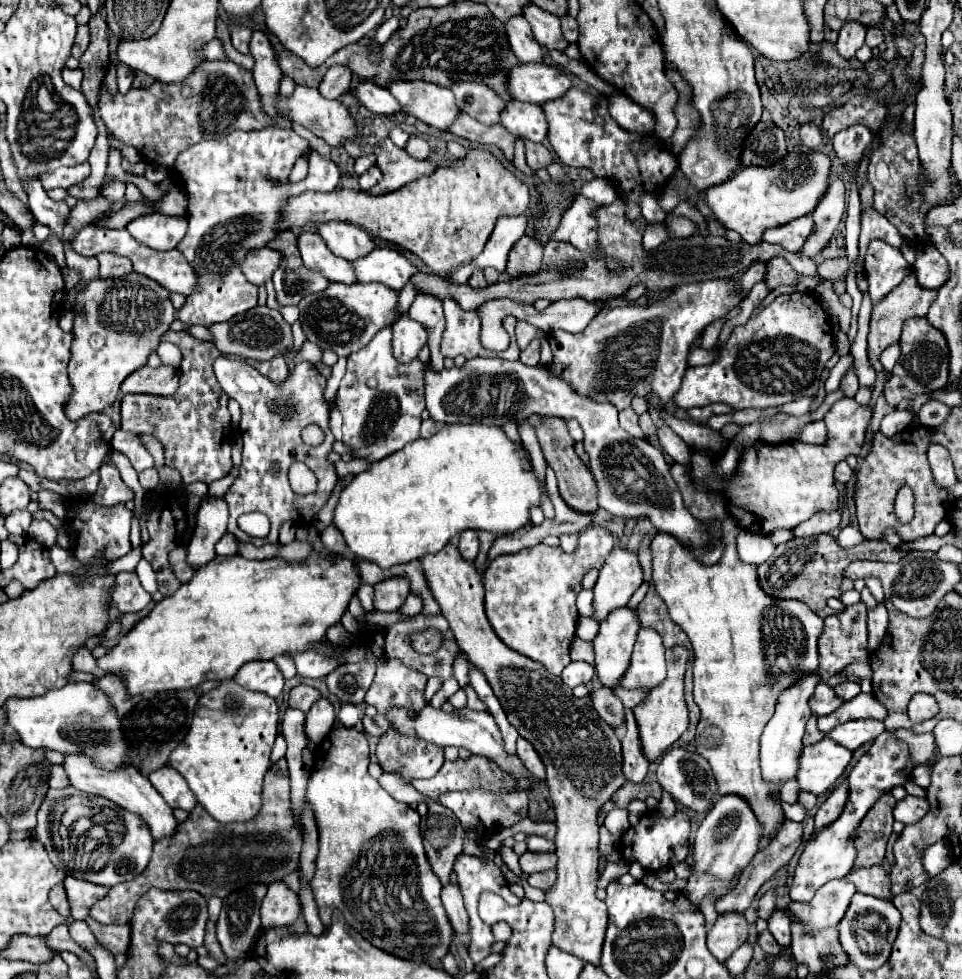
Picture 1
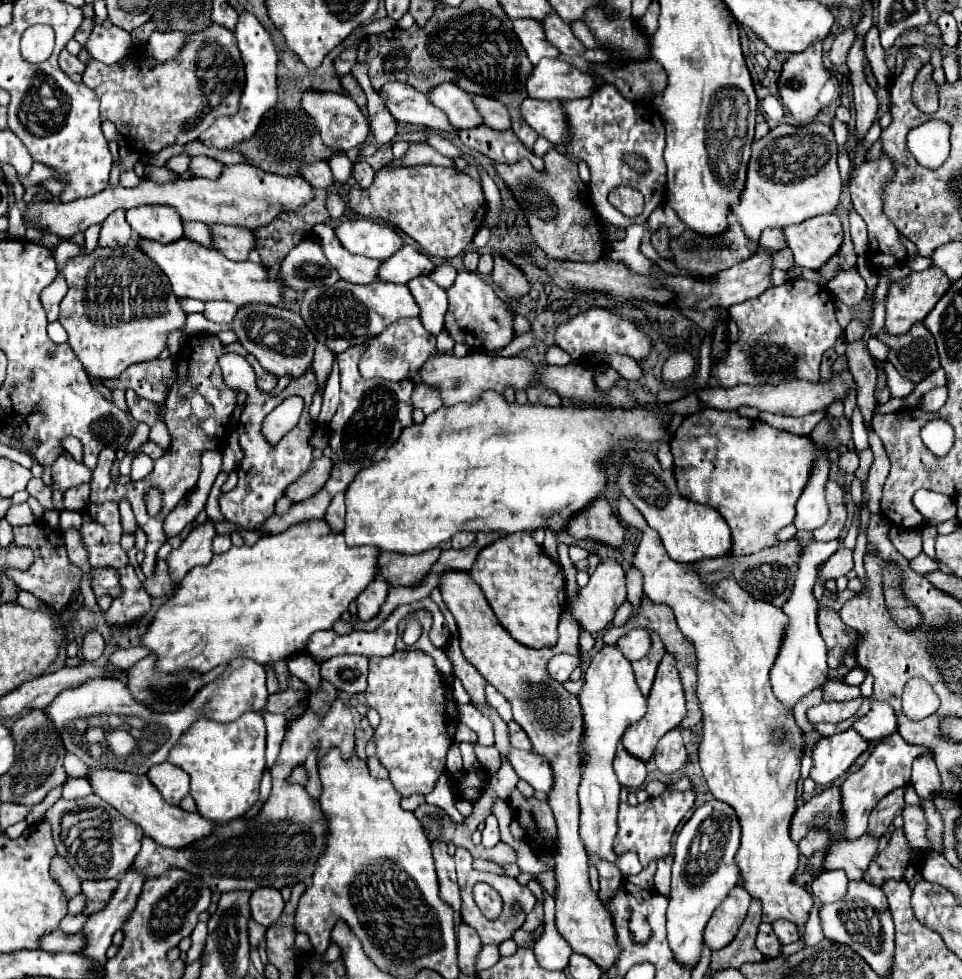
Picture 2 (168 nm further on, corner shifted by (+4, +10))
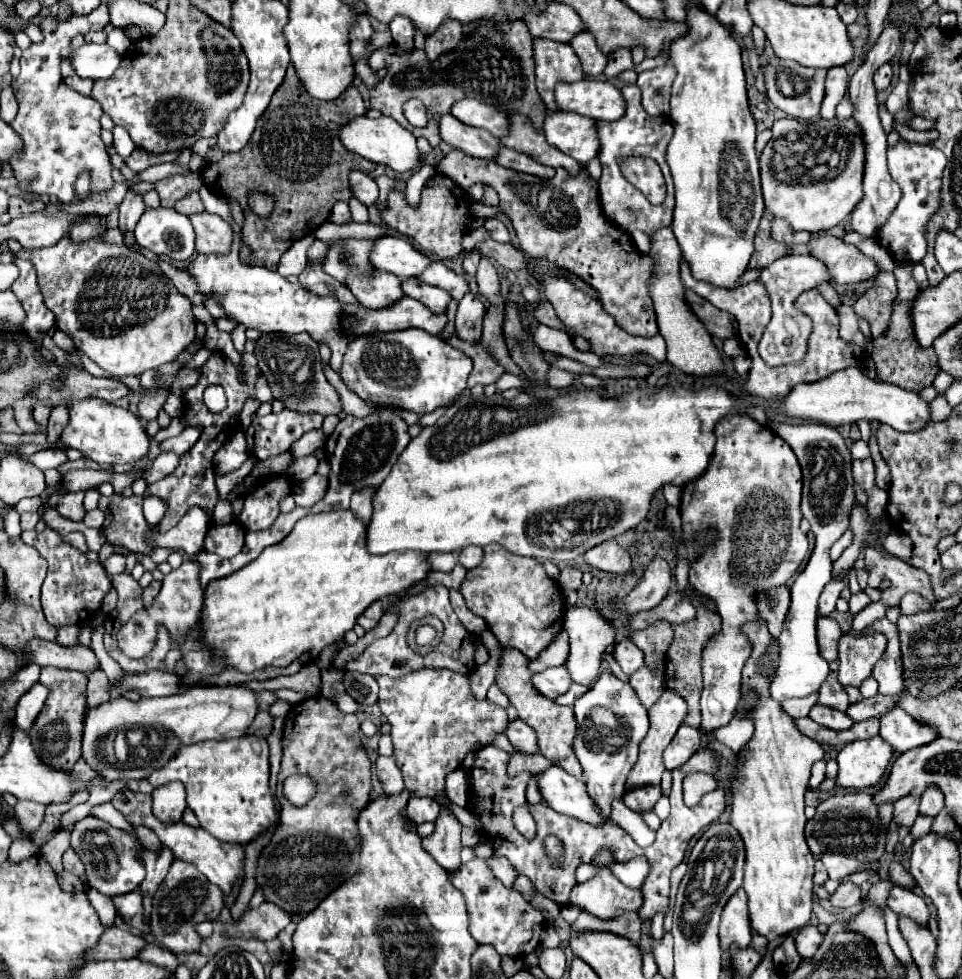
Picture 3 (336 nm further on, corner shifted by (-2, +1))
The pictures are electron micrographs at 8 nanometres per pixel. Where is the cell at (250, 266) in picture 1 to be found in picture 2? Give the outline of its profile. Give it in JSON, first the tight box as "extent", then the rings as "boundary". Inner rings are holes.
{"extent":[211,224,255,262],"boundary":[[[213,224],[211,228],[215,238],[215,248],[221,250],[225,258],[245,262],[249,254],[255,250],[255,236],[251,230],[239,226],[223,226],[223,224]]]}

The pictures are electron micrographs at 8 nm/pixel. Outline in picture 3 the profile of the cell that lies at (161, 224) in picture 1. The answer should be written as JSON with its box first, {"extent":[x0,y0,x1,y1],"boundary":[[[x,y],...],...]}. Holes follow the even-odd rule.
{"extent":[135,209,195,261],"boundary":[[[147,209],[135,227],[135,239],[159,257],[183,261],[195,253],[195,231],[189,217],[175,209]]]}

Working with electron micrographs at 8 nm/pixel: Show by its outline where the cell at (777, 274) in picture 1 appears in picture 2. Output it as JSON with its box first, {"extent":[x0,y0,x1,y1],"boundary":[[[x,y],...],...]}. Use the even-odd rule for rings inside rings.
{"extent":[759,228,787,250],"boundary":[[[773,228],[773,230],[765,230],[763,232],[763,238],[759,240],[761,246],[769,248],[769,250],[783,250],[787,244],[785,244],[785,238],[781,234],[779,228]]]}

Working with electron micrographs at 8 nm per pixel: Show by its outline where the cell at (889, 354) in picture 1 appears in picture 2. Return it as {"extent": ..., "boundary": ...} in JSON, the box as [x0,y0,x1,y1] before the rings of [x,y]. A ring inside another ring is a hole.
{"extent":[867,338,889,362],"boundary":[[[875,338],[875,340],[869,340],[867,348],[869,348],[871,356],[873,356],[873,358],[877,358],[879,362],[887,360],[887,354],[889,354],[889,350],[887,350],[887,346],[885,346],[885,344],[883,344],[879,338]]]}

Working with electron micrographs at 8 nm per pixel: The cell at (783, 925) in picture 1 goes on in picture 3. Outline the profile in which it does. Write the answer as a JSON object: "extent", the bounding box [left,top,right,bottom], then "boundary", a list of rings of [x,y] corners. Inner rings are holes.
{"extent":[795,925,823,959],"boundary":[[[807,925],[795,935],[795,945],[803,959],[813,957],[821,943],[823,943],[823,933],[819,933],[819,929],[815,925]]]}

